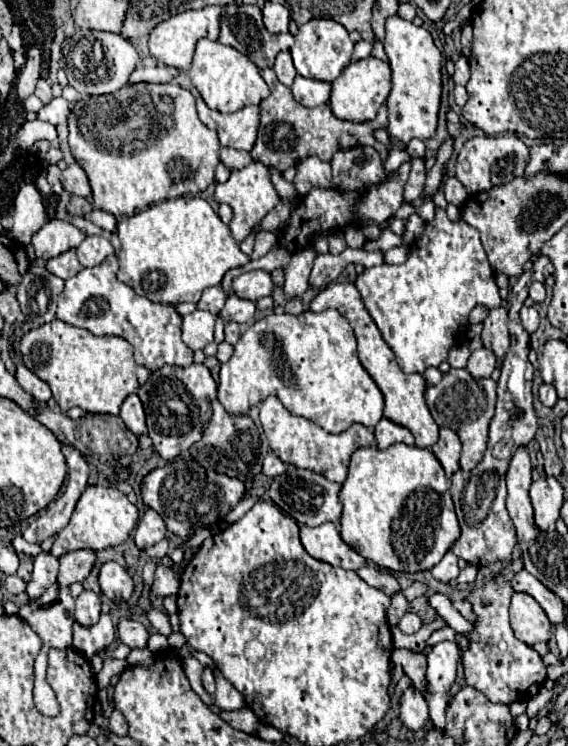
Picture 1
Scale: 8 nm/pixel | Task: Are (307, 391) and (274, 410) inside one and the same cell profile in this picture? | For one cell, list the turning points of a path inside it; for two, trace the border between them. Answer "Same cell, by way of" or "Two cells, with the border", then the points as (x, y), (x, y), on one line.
Two cells, with the border (259, 406), (269, 396), (276, 396), (286, 406), (288, 411), (313, 421), (316, 425), (320, 425), (322, 429)

